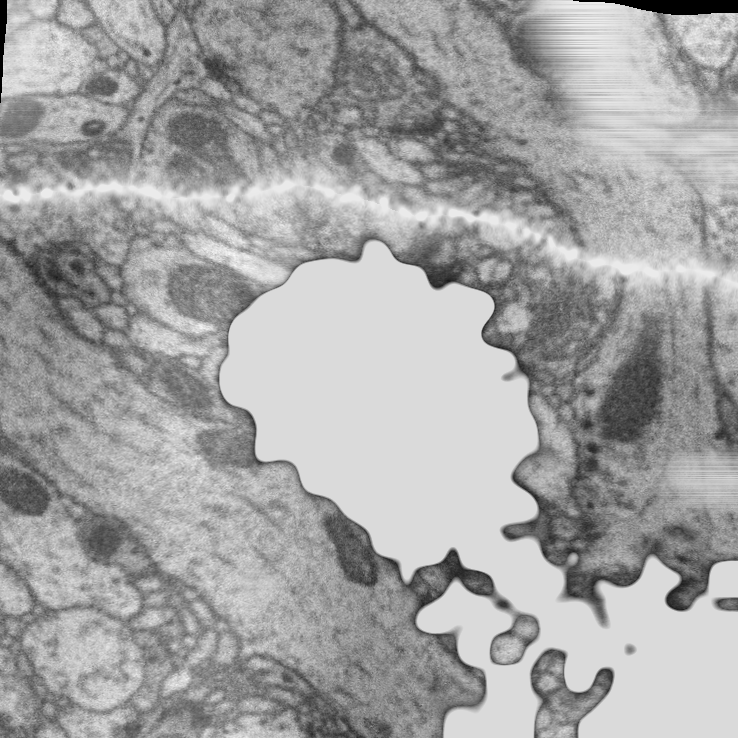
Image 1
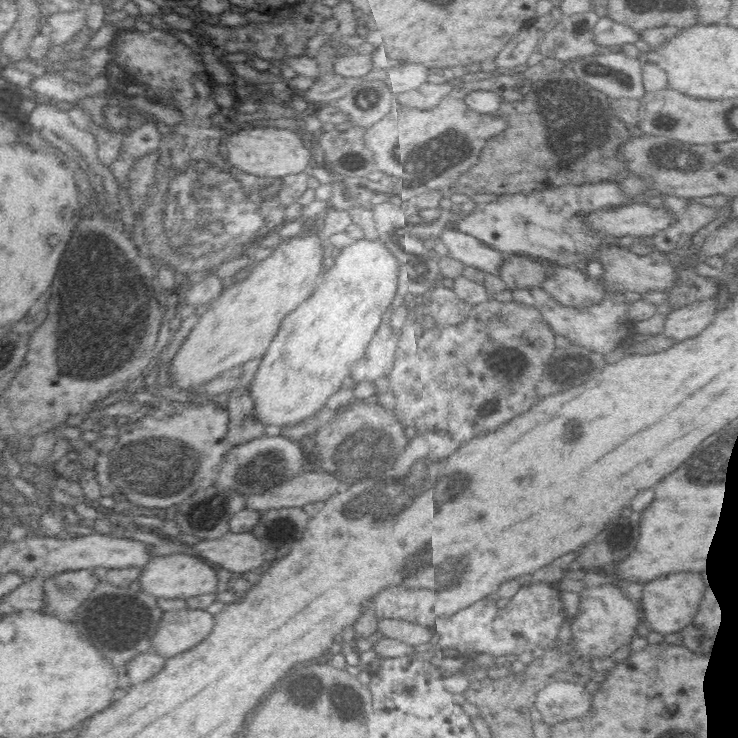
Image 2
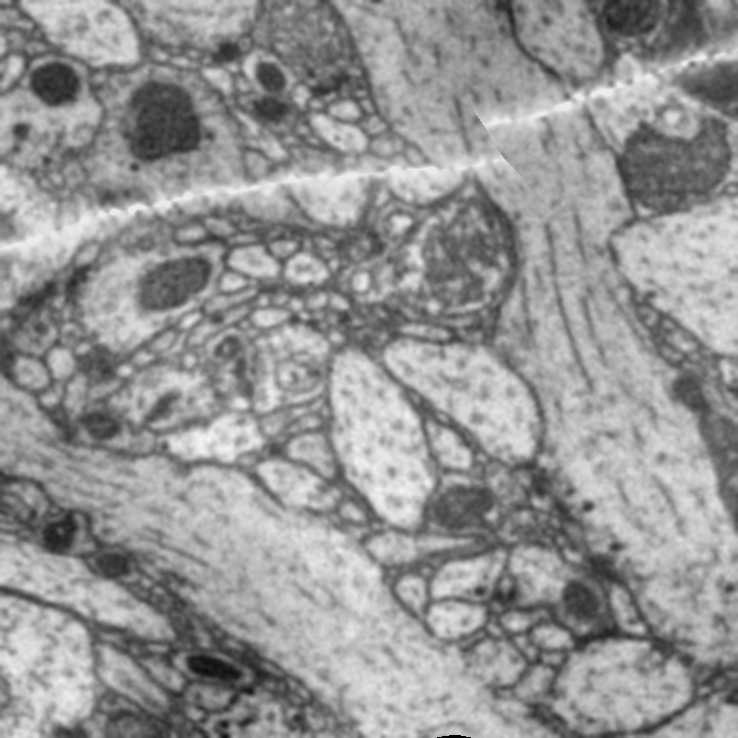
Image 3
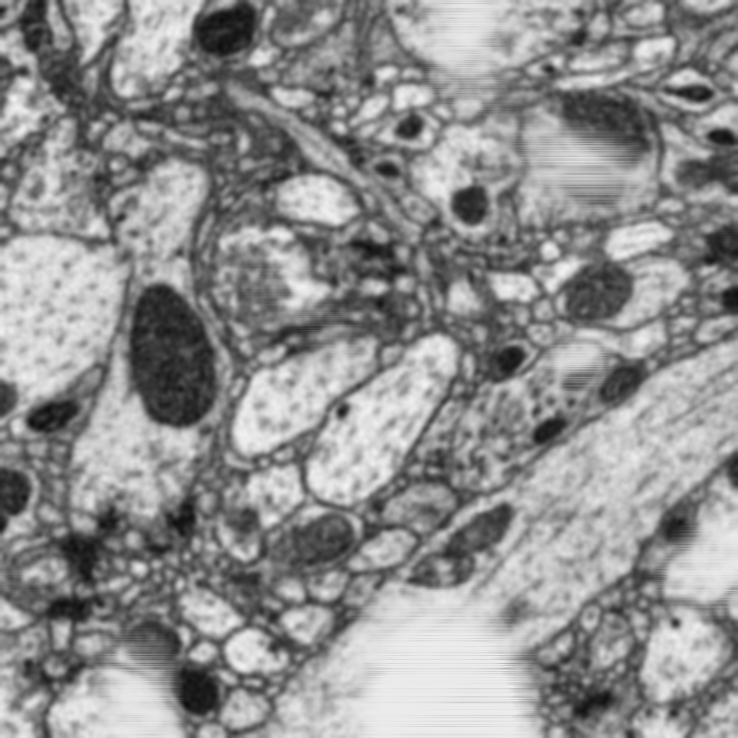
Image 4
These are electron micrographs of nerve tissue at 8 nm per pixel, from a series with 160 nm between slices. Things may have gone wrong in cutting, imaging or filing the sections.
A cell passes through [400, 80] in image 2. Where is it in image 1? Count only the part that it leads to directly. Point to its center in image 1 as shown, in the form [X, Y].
[378, 156]

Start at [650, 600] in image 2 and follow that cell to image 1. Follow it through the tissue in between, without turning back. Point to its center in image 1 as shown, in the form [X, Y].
[0, 585]

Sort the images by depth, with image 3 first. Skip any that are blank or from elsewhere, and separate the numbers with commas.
3, 1, 4, 2

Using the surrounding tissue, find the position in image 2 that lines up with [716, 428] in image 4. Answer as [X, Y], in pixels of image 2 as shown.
[665, 433]

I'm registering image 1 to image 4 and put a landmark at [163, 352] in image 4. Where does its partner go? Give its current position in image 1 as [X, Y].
[651, 374]

